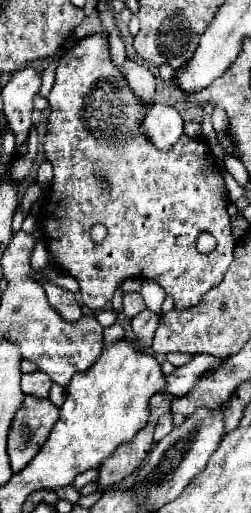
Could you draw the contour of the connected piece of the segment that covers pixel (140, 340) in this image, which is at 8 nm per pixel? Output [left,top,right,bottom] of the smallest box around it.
[131,309,159,347]

